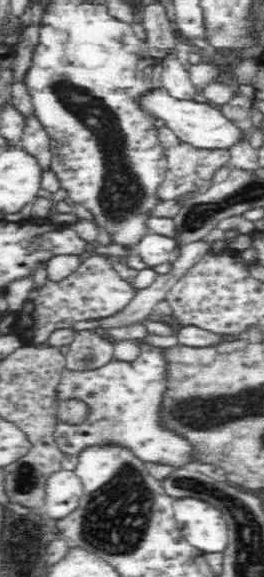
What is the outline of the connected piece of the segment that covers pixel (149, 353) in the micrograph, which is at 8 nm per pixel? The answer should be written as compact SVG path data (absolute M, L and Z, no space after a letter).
M141 339L135 340L139 344L140 353L139 356L133 362L121 362L120 360L111 360L106 363L105 366L97 368L97 370L89 370L89 372L71 372L70 370L64 370L63 376L61 376L61 382L57 386L57 393L55 397L57 400L68 399L69 397L81 399L81 401L89 404L89 418L79 424L79 426L69 426L56 420L56 430L54 432L54 439L57 442L61 452L75 455L85 446L92 445L93 443L119 443L119 445L127 445L127 448L131 449L137 457L146 462L159 462L169 463L175 467L186 465L187 463L193 463L191 461L190 446L184 442L180 436L174 434L174 432L167 432L164 428L155 428L158 424L155 424L155 404L159 404L160 396L164 391L164 358L162 358L163 348L156 347L151 344L147 344Z

